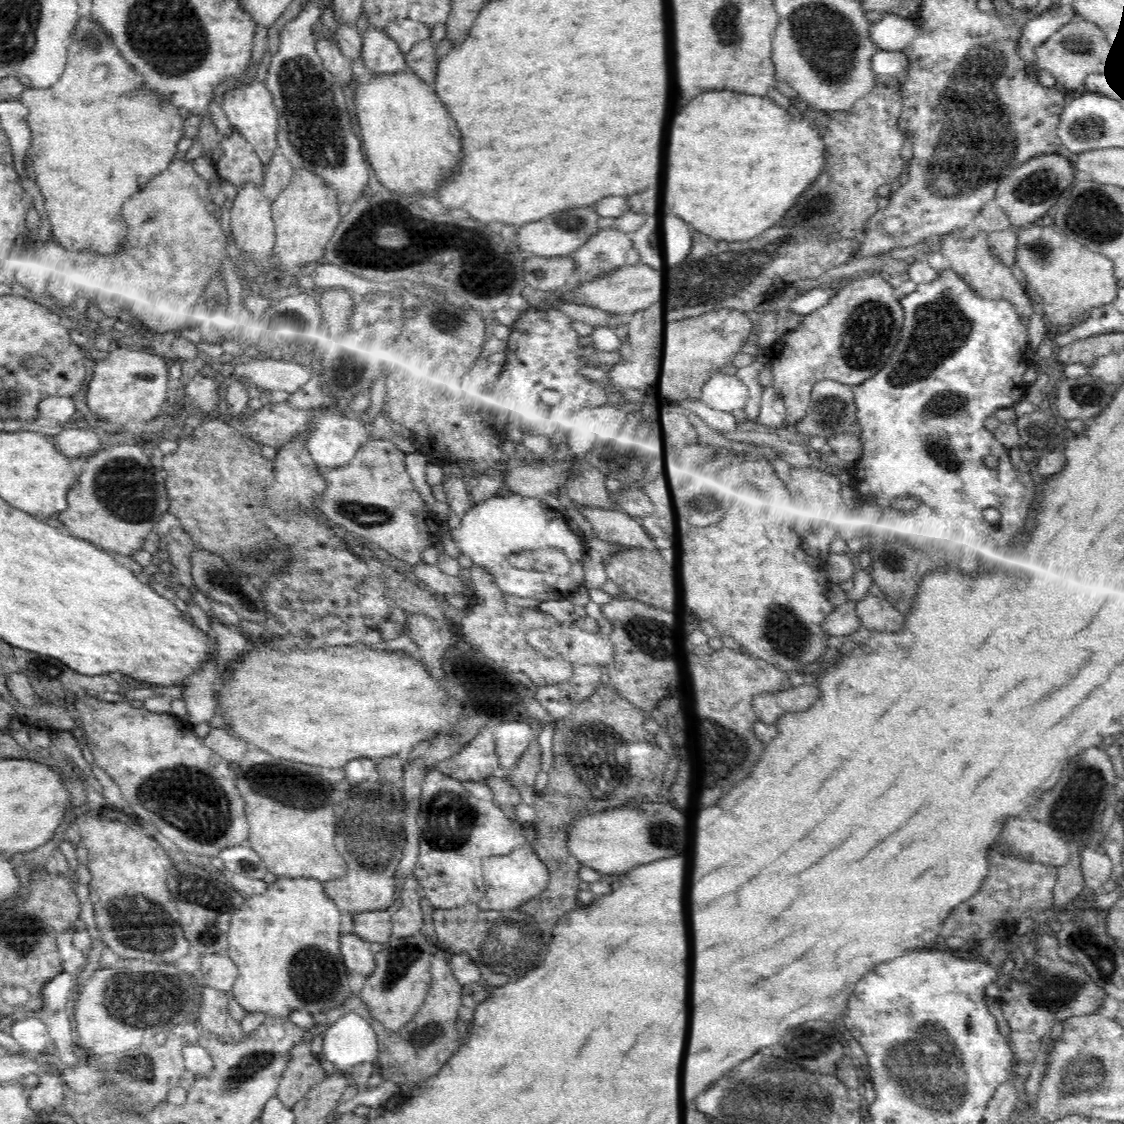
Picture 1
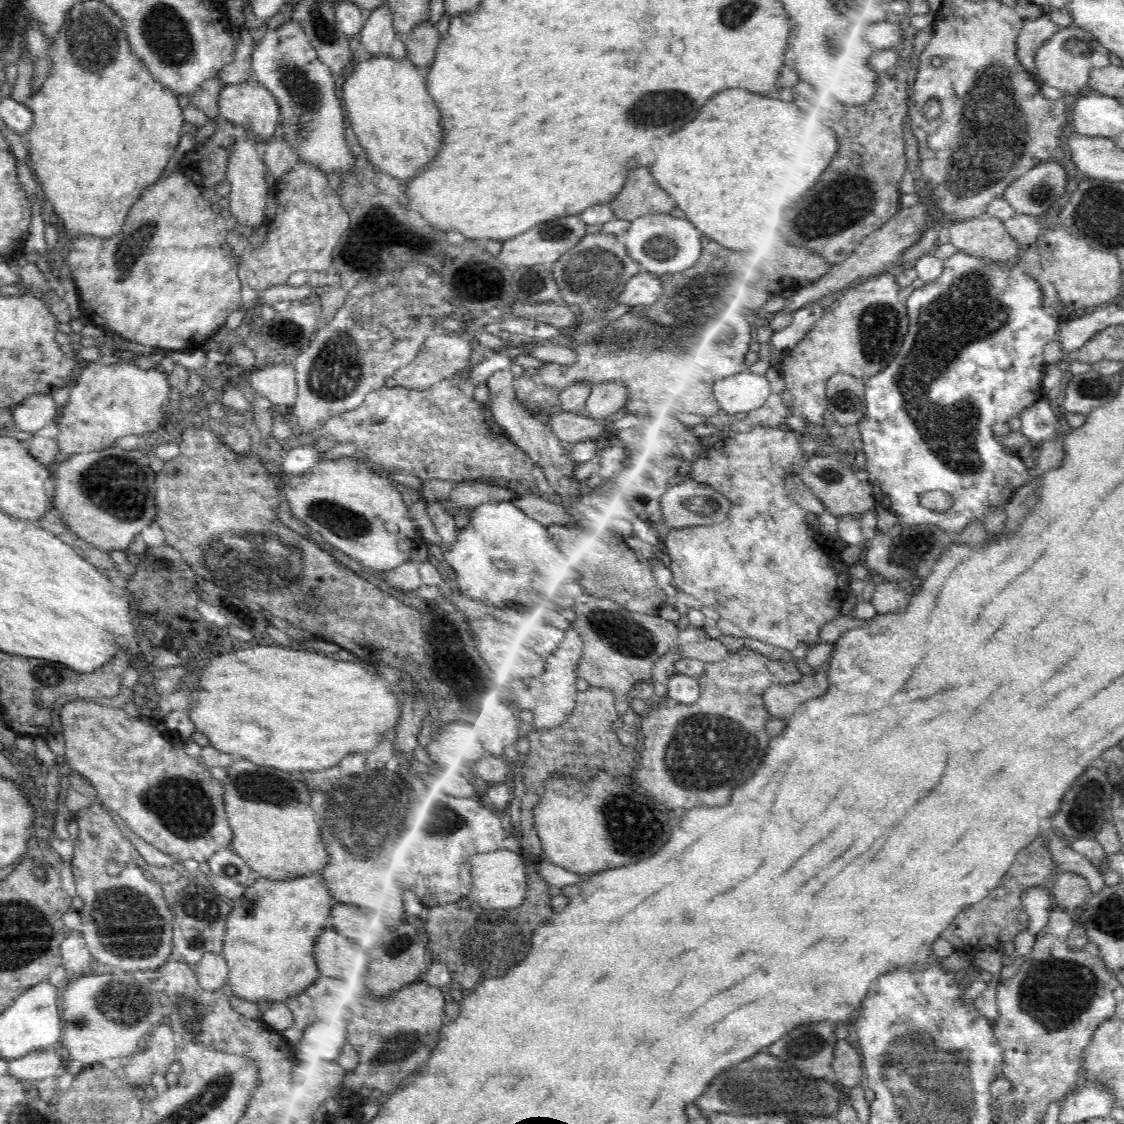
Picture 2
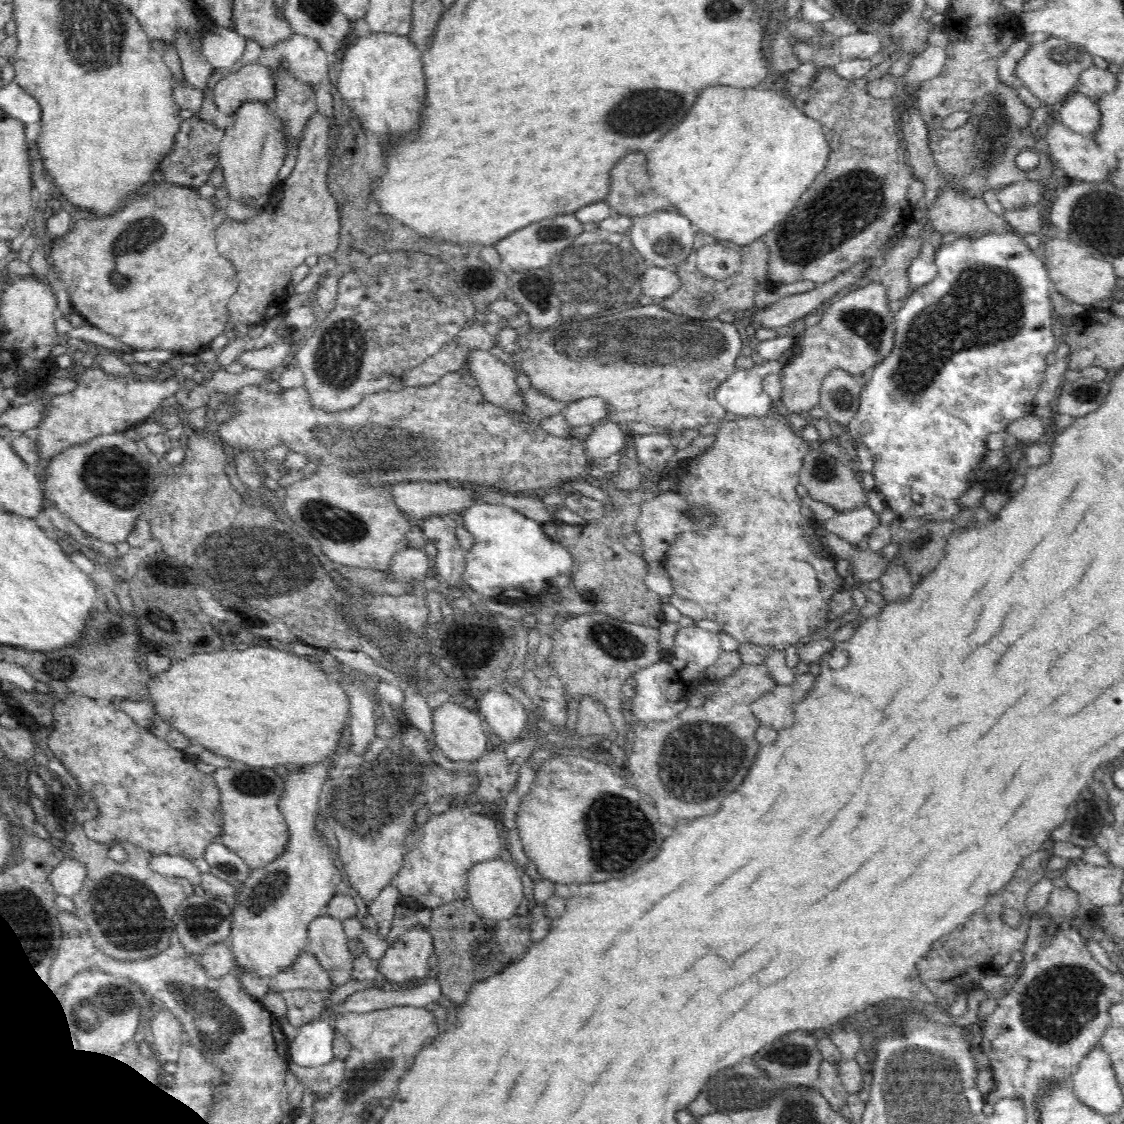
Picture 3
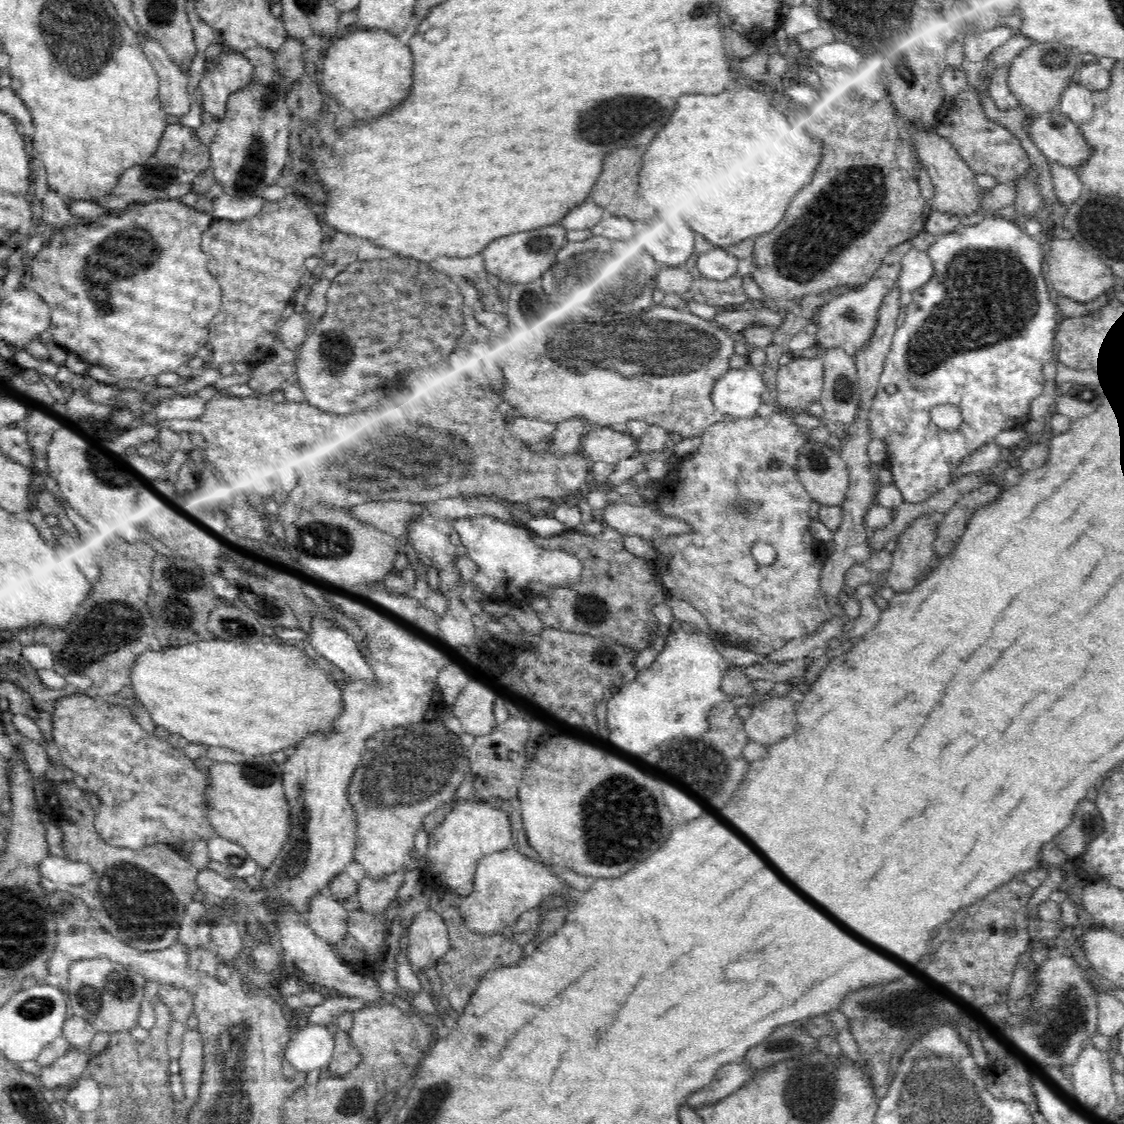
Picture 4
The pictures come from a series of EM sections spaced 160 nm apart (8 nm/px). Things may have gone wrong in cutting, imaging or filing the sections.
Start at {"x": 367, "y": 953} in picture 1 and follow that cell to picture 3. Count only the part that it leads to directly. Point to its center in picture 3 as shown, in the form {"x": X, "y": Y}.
{"x": 327, "y": 940}

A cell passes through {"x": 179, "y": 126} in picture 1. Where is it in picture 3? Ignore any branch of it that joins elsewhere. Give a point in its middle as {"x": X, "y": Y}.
{"x": 105, "y": 94}

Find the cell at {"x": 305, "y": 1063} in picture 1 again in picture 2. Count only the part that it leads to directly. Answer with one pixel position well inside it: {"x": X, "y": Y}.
{"x": 202, "y": 1017}

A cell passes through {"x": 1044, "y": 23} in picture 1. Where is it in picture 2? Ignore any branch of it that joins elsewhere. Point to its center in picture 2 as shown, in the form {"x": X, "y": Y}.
{"x": 1032, "y": 38}

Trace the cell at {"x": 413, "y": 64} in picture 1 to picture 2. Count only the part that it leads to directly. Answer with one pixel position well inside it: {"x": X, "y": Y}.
{"x": 422, "y": 44}

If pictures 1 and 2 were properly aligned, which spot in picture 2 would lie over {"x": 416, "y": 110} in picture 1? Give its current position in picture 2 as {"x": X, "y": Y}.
{"x": 414, "y": 115}

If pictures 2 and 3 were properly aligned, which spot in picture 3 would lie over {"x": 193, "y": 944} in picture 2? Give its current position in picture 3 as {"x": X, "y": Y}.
{"x": 195, "y": 940}

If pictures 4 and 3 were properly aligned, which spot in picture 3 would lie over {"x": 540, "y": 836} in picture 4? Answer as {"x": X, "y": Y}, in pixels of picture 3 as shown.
{"x": 527, "y": 851}

